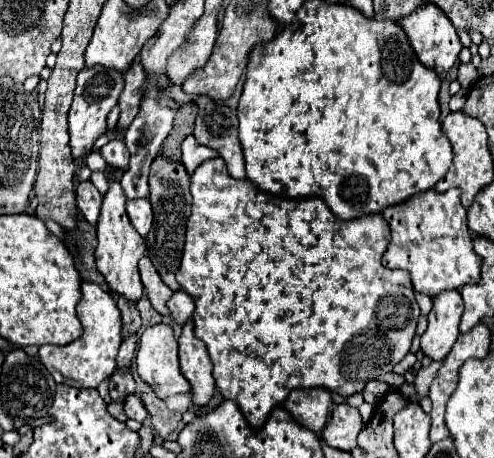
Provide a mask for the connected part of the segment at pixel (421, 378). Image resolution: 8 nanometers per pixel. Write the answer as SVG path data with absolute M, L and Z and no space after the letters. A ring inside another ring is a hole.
M432 361L428 367L422 367L422 369L416 373L414 387L416 387L416 393L418 393L418 401L424 399L424 397L428 395L428 391L430 391L430 383L432 383L432 379L436 377L438 369L440 369L440 363Z

